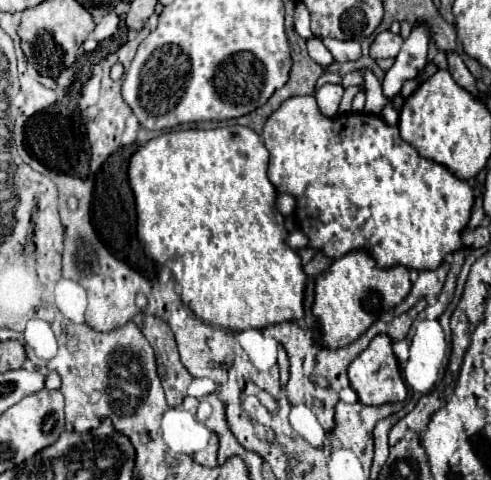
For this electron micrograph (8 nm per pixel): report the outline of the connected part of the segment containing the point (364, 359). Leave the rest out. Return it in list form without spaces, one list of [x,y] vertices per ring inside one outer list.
[[[376,335],[370,341],[370,345],[350,363],[348,379],[350,379],[350,387],[358,393],[358,399],[364,405],[384,405],[384,403],[394,403],[394,401],[406,399],[408,389],[400,375],[398,359],[392,351],[392,339],[388,335]]]

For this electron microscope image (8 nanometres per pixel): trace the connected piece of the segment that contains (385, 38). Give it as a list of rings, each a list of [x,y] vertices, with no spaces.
[[[382,31],[376,35],[372,47],[370,47],[370,57],[380,59],[380,57],[396,57],[400,47],[402,47],[402,35],[394,35],[392,31]]]

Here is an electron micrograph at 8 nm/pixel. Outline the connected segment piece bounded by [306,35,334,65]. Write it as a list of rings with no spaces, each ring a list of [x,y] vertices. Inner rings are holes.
[[[310,37],[310,39],[306,39],[306,47],[308,47],[308,53],[310,53],[310,57],[316,61],[316,63],[320,63],[320,65],[330,65],[334,59],[332,59],[332,55],[330,55],[330,51],[326,49],[326,45],[322,43],[322,39],[320,37]]]

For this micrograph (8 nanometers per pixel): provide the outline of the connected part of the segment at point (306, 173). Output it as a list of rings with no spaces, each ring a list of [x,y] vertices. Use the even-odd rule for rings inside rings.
[[[314,95],[290,97],[290,99],[286,99],[280,105],[280,109],[276,109],[268,117],[268,121],[264,125],[264,131],[262,131],[262,139],[264,139],[264,145],[266,145],[268,153],[270,153],[270,163],[268,163],[268,179],[270,179],[270,183],[276,185],[276,189],[280,193],[288,193],[288,195],[292,195],[296,199],[294,219],[298,221],[300,231],[308,237],[308,247],[322,251],[326,257],[340,259],[340,257],[344,257],[346,253],[352,253],[352,251],[368,251],[374,257],[376,267],[380,267],[380,269],[390,269],[394,265],[404,265],[406,269],[426,271],[426,269],[440,267],[440,263],[444,261],[444,257],[448,253],[454,253],[454,251],[458,251],[462,247],[460,233],[462,233],[462,229],[466,227],[466,223],[470,219],[470,209],[472,209],[472,203],[474,203],[474,189],[472,189],[472,185],[466,183],[466,181],[460,181],[444,165],[420,157],[418,151],[400,137],[398,127],[388,125],[380,115],[368,115],[368,113],[362,111],[362,113],[326,117],[326,115],[320,113]]]

